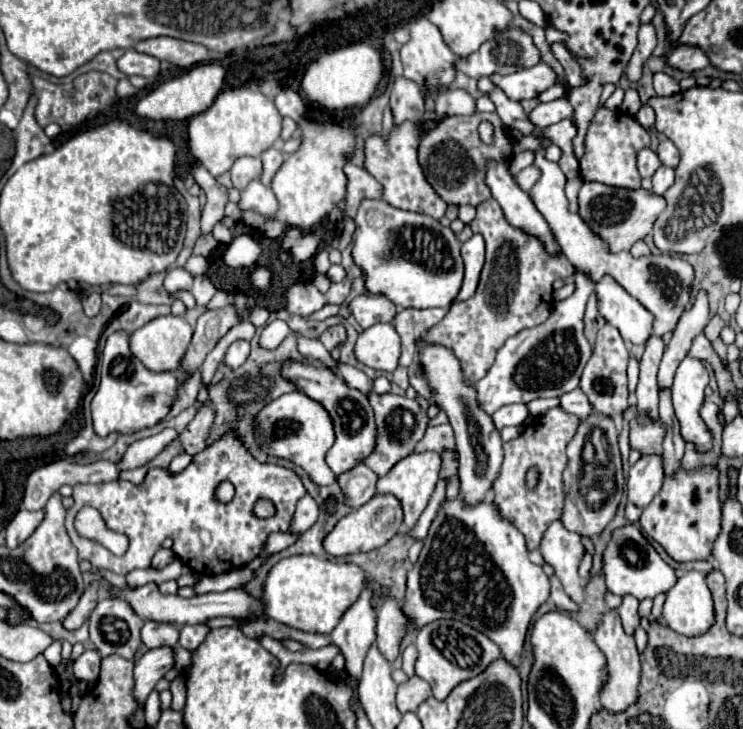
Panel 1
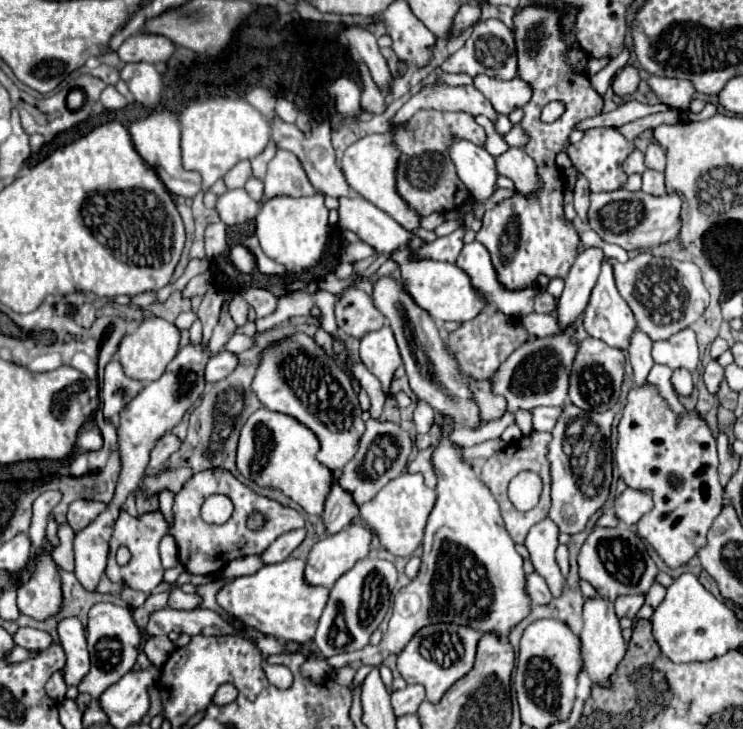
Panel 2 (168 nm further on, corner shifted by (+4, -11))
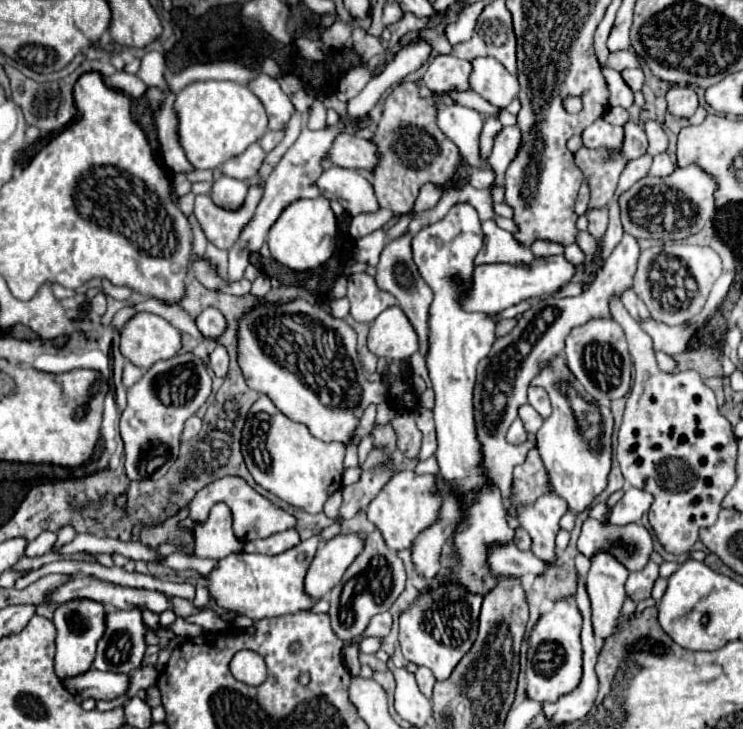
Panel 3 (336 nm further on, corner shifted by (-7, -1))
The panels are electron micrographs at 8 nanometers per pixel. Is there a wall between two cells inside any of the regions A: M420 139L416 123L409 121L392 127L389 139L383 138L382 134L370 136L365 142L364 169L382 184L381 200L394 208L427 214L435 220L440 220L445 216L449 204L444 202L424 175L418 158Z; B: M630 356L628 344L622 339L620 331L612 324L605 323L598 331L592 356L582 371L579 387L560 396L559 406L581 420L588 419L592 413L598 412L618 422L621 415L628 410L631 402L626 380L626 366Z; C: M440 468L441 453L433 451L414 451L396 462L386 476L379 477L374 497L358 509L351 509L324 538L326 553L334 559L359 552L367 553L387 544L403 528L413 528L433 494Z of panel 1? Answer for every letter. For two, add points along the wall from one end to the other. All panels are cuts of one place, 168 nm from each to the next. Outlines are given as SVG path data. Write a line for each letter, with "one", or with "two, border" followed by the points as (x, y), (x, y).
A: one
B: two, border (579, 387), (587, 399), (595, 411)
C: two, border (377, 493), (391, 493), (399, 501), (403, 512), (402, 524), (404, 527)

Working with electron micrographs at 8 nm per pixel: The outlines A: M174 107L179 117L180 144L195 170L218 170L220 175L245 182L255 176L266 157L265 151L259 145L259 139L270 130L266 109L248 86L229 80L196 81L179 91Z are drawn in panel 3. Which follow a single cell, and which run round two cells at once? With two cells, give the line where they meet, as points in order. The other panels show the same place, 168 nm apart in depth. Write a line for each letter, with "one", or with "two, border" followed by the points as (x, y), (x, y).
A: two, border (258, 142), (253, 142), (242, 152), (226, 160), (218, 169)

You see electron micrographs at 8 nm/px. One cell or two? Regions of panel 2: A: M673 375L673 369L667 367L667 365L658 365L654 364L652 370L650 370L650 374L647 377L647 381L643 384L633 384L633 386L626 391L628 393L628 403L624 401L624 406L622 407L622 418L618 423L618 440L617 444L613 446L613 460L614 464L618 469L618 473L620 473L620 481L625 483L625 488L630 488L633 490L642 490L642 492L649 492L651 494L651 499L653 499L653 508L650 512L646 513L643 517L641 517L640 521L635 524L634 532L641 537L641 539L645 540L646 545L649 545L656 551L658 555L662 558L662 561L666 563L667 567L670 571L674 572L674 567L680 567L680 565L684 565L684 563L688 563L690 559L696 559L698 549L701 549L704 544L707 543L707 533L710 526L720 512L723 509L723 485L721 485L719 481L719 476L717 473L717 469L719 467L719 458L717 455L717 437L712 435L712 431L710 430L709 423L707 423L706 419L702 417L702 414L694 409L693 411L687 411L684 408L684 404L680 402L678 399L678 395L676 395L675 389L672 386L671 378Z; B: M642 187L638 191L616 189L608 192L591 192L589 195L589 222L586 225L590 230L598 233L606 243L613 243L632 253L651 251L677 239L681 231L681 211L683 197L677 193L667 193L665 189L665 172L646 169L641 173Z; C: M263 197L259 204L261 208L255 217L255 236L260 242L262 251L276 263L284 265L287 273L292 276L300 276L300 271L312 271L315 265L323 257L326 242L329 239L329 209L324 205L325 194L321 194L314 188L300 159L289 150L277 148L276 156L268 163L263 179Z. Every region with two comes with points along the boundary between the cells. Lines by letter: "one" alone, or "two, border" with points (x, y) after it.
A: two, border (647, 381), (651, 382), (659, 390), (667, 404), (674, 411), (685, 410)
B: two, border (640, 190), (655, 195), (664, 194), (666, 191)
C: two, border (319, 193), (302, 197), (279, 195), (265, 201), (262, 206)

